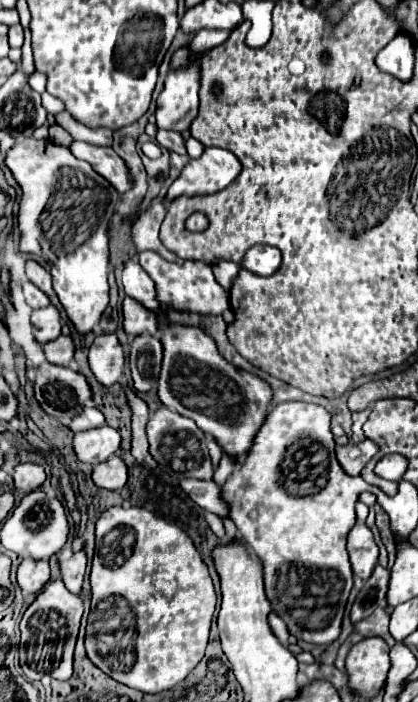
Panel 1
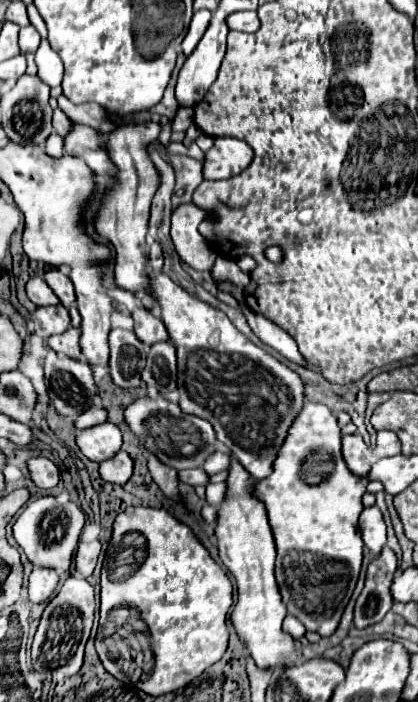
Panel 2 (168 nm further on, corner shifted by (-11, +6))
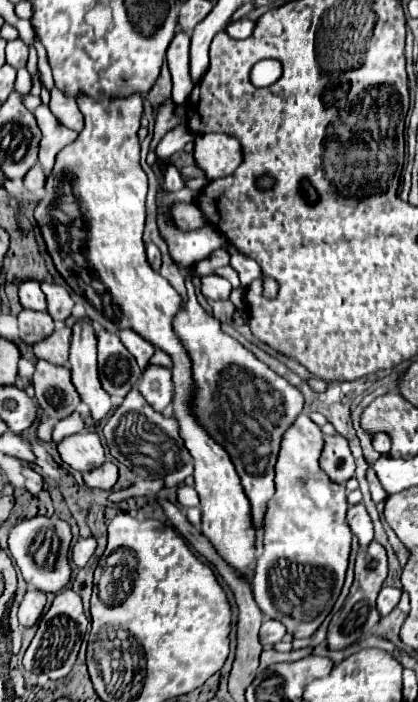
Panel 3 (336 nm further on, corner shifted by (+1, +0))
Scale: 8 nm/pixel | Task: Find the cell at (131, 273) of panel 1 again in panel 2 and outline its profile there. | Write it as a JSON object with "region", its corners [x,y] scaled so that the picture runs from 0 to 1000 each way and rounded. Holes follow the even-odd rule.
{"region":[[[359,383],[354,395],[364,423],[373,423],[426,503],[435,585],[502,600],[517,623],[608,682],[641,679],[651,657],[727,577],[727,543],[689,520],[584,480],[526,440],[459,423],[392,389]]]}

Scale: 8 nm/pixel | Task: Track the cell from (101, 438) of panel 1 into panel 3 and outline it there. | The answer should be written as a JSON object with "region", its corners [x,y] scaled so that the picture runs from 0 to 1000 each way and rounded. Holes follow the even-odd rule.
{"region":[[[201,611],[144,628],[139,645],[153,660],[163,660],[172,668],[196,671],[196,674],[220,671],[225,665],[239,665],[254,657],[239,620],[215,611]]]}

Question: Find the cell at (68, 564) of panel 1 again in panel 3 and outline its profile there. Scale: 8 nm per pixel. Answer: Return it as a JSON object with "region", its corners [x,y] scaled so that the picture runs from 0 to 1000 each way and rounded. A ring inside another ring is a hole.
{"region":[[[211,765],[211,768],[191,768],[177,779],[172,779],[172,799],[182,808],[201,808],[211,802],[211,796],[225,791],[230,782],[230,768]]]}

